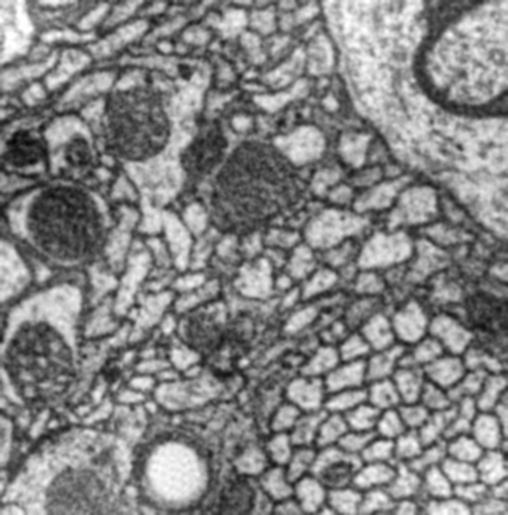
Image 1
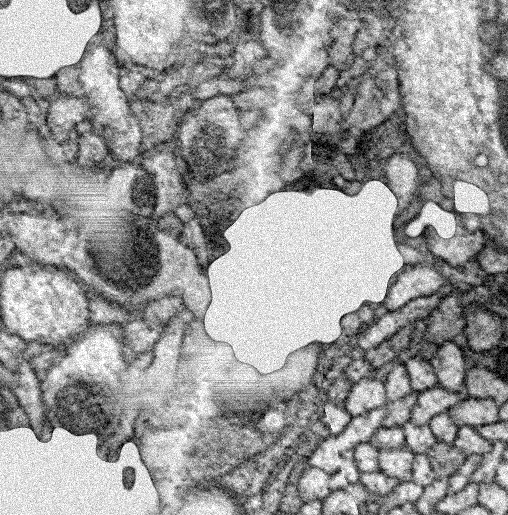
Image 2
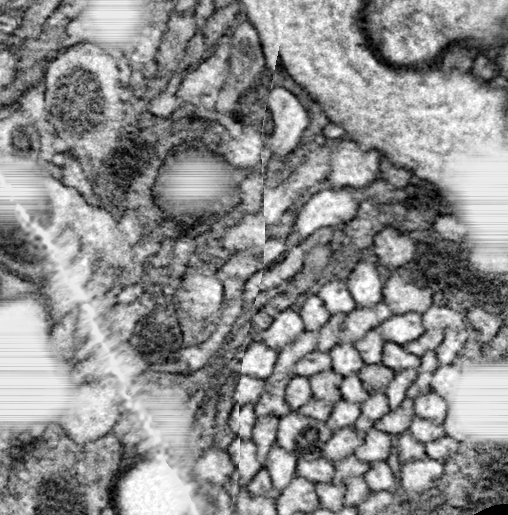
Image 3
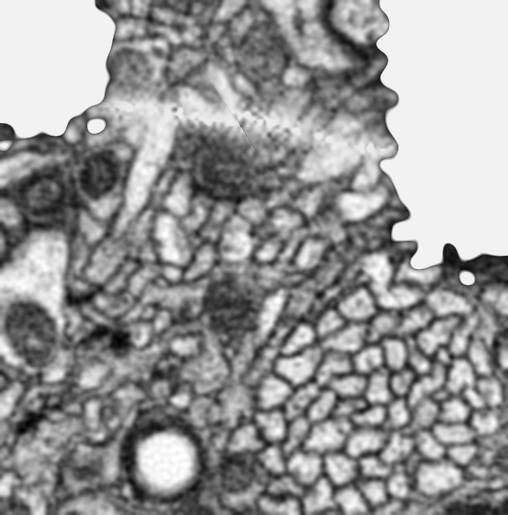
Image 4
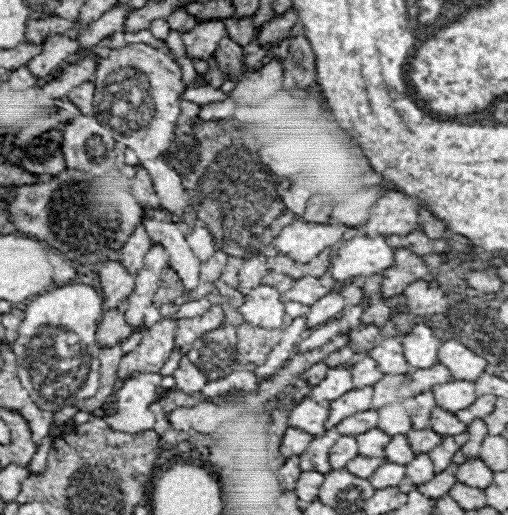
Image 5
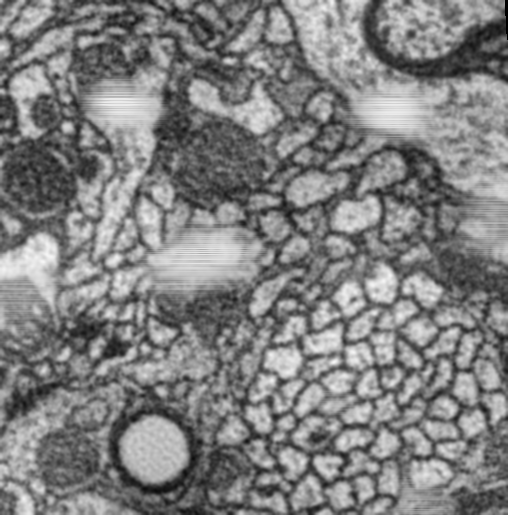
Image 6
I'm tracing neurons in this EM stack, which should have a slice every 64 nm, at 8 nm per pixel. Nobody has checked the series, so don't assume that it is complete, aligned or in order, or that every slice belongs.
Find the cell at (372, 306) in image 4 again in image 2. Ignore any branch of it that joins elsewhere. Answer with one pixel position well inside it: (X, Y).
(423, 379)

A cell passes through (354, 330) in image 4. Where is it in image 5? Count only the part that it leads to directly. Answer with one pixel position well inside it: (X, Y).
(357, 401)

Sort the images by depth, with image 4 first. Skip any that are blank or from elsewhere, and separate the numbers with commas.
4, 6, 1, 5, 3, 2

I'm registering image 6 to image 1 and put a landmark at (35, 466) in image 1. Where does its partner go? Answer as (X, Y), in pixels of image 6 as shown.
(22, 426)

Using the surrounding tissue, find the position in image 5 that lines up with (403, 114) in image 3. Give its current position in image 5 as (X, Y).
(444, 167)

